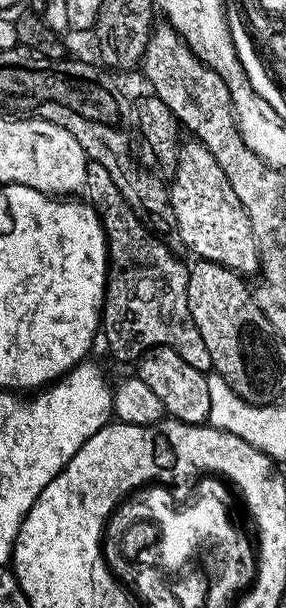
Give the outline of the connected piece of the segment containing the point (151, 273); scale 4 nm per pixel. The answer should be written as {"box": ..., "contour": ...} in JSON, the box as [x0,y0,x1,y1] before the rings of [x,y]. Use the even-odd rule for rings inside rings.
{"box":[85,162,212,372],"contour":[[[88,162],[85,181],[86,198],[99,214],[107,238],[107,289],[103,293],[101,335],[107,338],[112,357],[135,361],[151,347],[168,347],[189,361],[193,369],[210,372],[212,365],[205,337],[197,333],[197,325],[189,313],[188,264],[183,264],[140,219],[129,201],[121,197],[121,189],[109,177],[105,165]]]}

